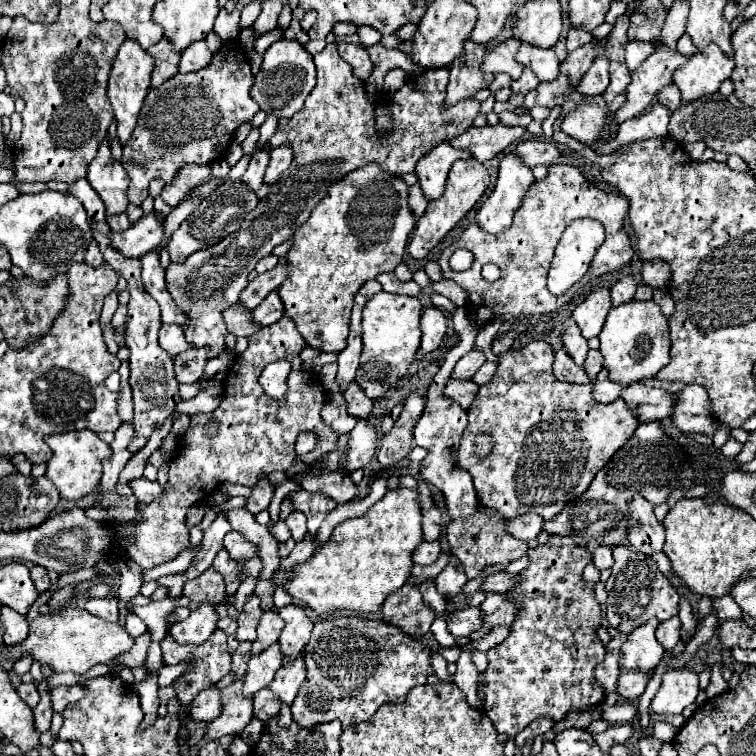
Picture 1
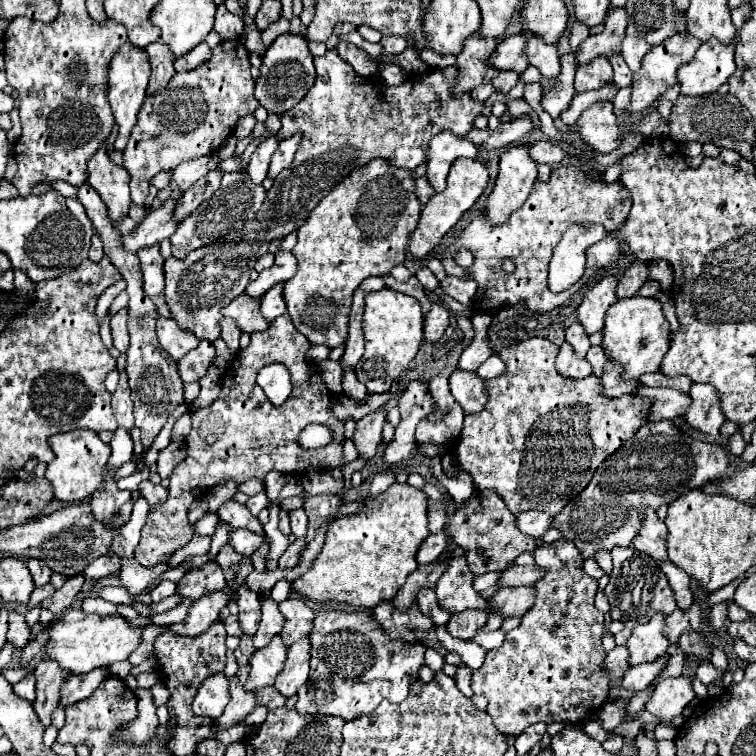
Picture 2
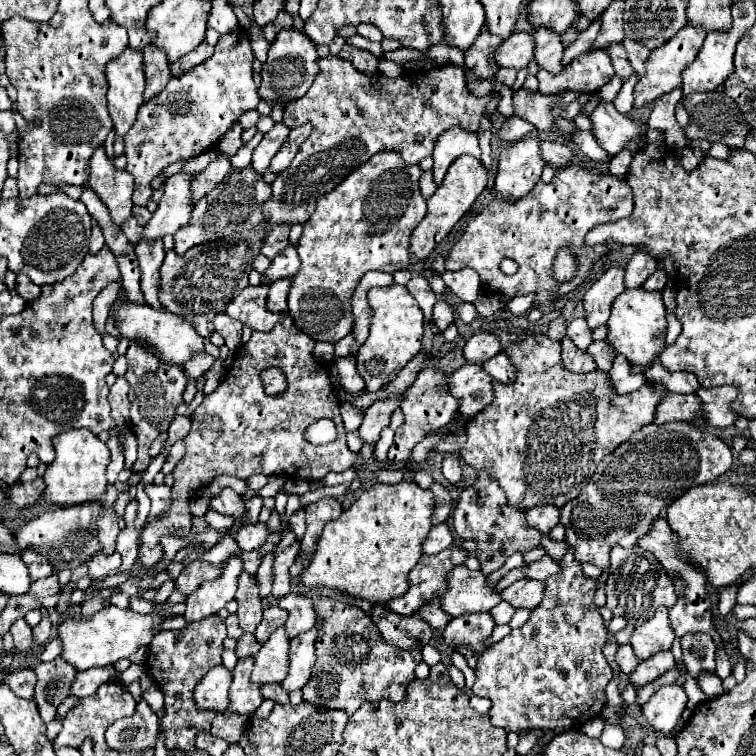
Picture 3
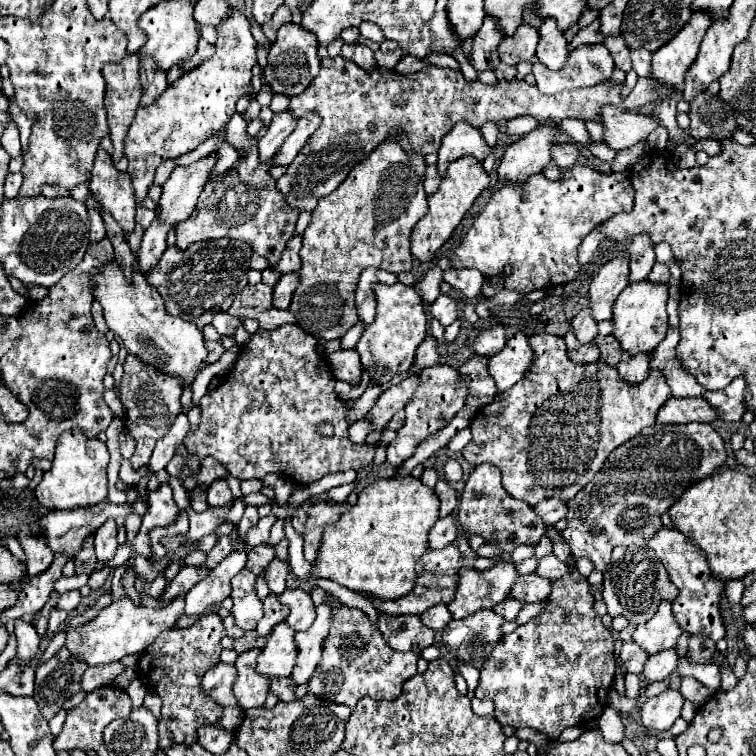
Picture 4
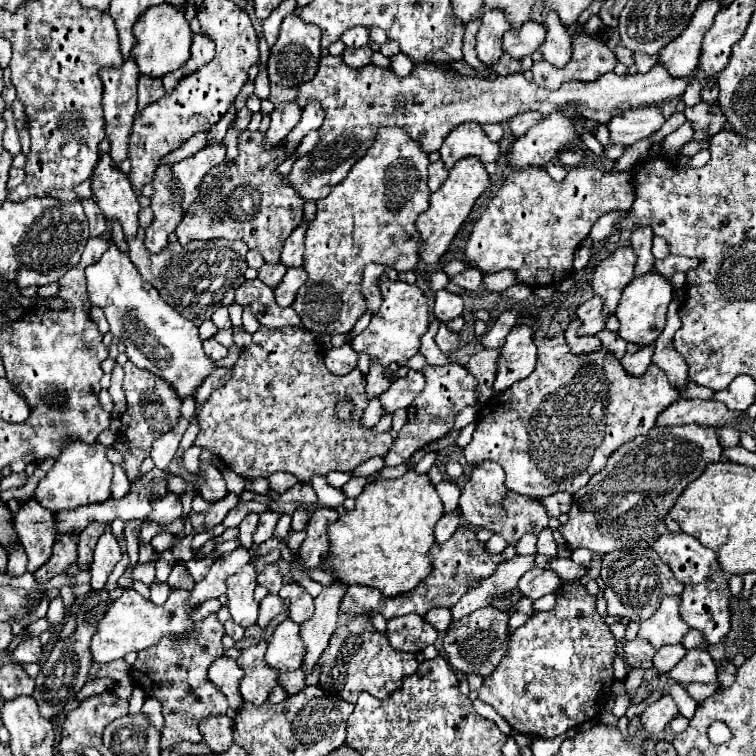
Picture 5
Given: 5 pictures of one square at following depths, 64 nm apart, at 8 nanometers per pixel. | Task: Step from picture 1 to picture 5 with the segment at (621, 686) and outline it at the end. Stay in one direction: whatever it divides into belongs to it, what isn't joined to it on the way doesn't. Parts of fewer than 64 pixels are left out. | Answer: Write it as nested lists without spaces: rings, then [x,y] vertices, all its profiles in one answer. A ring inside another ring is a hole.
[[[674,644],[674,646],[668,646],[668,648],[660,648],[652,658],[652,668],[656,672],[660,672],[660,674],[666,674],[678,664],[678,660],[684,656],[684,652],[686,650],[680,644]]]

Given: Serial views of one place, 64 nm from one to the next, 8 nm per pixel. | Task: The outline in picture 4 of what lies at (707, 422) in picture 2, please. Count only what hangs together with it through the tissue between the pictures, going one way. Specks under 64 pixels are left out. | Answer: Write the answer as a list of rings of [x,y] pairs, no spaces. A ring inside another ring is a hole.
[[[736,378],[732,384],[728,384],[724,390],[716,392],[706,392],[704,398],[706,402],[716,408],[718,418],[724,422],[738,422],[744,414],[744,392],[746,392],[746,382],[744,378]]]

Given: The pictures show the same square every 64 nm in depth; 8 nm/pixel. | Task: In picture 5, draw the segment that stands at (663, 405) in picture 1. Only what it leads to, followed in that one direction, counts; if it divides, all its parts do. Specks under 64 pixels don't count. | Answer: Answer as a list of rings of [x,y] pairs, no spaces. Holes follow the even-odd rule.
[[[678,398],[674,404],[670,404],[666,410],[660,412],[656,424],[658,426],[684,426],[684,424],[700,424],[700,426],[724,426],[732,424],[734,420],[744,418],[744,414],[736,416],[734,412],[728,412],[724,404],[718,404],[716,400],[686,400]]]

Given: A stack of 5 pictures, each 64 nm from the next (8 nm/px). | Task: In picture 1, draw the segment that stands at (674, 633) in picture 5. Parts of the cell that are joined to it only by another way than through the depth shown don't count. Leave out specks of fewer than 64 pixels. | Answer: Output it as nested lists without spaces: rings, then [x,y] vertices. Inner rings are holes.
[[[648,620],[648,624],[642,624],[636,628],[628,640],[620,648],[620,670],[640,670],[648,672],[648,668],[658,666],[662,660],[664,648],[660,648],[660,642],[654,636],[654,630],[658,626],[658,620]]]

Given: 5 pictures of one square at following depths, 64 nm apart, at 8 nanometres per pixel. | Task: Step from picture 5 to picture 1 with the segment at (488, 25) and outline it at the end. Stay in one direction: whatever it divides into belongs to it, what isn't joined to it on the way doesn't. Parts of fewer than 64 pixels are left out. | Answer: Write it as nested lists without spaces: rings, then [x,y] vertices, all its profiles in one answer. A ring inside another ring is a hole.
[[[466,40],[464,44],[464,56],[462,60],[456,60],[450,68],[450,84],[446,90],[446,106],[454,106],[460,100],[474,98],[474,94],[482,88],[488,88],[494,80],[494,76],[488,76],[486,72],[480,72],[482,58],[486,56],[486,46],[472,44]]]

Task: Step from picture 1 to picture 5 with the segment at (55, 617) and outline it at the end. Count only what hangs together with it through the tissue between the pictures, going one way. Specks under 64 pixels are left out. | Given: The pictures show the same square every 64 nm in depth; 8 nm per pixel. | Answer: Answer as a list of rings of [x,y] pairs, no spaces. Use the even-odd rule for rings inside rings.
[[[124,590],[122,596],[110,604],[104,618],[98,624],[98,630],[94,632],[90,640],[90,652],[92,662],[112,662],[118,658],[124,658],[128,652],[140,652],[156,642],[160,642],[166,634],[184,634],[188,628],[192,628],[190,614],[194,612],[186,604],[188,590],[172,590],[168,602],[164,606],[156,606],[148,600],[144,600],[136,590]]]

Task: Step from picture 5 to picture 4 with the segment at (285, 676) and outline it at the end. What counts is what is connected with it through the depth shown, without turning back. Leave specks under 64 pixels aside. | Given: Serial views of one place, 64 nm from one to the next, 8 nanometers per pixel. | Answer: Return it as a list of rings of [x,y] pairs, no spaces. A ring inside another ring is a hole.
[[[290,678],[270,680],[270,694],[274,694],[280,702],[292,702],[294,700],[294,688],[290,684]]]

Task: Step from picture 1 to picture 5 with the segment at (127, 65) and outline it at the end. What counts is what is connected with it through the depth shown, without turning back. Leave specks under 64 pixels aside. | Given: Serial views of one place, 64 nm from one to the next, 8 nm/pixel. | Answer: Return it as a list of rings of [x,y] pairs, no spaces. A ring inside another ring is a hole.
[[[134,58],[124,60],[124,64],[120,68],[102,68],[100,70],[100,78],[104,82],[102,108],[104,108],[104,120],[106,120],[106,138],[112,144],[110,156],[116,166],[126,158],[126,152],[128,152],[128,136],[132,130],[132,118],[136,114],[136,106],[138,106],[138,90],[136,90],[138,76],[140,76],[140,70],[138,70]]]

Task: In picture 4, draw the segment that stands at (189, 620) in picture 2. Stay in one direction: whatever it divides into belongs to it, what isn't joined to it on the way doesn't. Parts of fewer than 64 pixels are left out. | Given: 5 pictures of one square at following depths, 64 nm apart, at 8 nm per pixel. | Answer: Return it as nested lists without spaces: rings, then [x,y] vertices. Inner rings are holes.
[[[232,552],[226,556],[214,570],[210,570],[208,578],[204,578],[192,592],[186,594],[186,608],[184,614],[188,616],[202,616],[206,608],[212,604],[220,604],[224,598],[230,596],[232,586],[230,580],[246,566],[246,552]]]

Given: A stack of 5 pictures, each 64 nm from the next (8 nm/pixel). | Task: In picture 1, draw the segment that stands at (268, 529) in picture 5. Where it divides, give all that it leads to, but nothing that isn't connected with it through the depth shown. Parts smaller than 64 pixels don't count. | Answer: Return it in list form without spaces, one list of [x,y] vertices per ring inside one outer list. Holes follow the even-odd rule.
[[[230,532],[224,538],[224,548],[230,554],[230,558],[236,562],[244,562],[244,560],[250,560],[254,556],[252,544],[246,544],[246,540],[238,532]]]

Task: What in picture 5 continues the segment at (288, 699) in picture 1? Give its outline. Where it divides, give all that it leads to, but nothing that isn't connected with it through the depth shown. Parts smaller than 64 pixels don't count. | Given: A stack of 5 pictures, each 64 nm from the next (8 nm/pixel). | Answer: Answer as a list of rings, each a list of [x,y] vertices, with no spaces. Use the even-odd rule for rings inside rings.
[[[334,580],[334,584],[330,588],[324,588],[320,592],[320,596],[314,600],[316,602],[314,618],[308,620],[308,624],[304,624],[300,628],[300,638],[306,646],[306,654],[304,654],[304,660],[300,666],[300,670],[304,674],[310,674],[314,670],[318,658],[322,656],[324,648],[328,646],[332,628],[336,628],[338,608],[340,608],[344,592],[346,592],[346,586],[340,584],[338,580]]]

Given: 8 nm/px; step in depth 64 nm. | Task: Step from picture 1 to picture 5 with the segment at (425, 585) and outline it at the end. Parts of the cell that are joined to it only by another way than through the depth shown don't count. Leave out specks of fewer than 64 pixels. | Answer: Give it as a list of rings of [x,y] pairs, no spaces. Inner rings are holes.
[[[434,608],[434,610],[430,610],[430,612],[424,616],[424,620],[426,620],[428,624],[432,624],[438,632],[446,632],[446,628],[448,628],[450,622],[452,622],[452,614],[450,614],[448,608]]]

